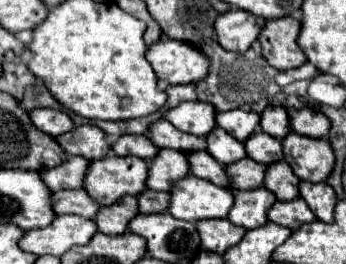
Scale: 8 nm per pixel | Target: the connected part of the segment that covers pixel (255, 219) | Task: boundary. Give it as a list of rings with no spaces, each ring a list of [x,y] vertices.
[[[255,188],[235,194],[235,204],[229,210],[229,220],[243,228],[257,228],[261,224],[267,224],[267,210],[275,202],[275,196],[267,188]]]

